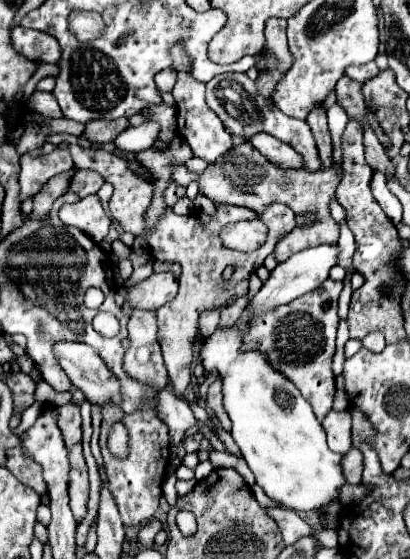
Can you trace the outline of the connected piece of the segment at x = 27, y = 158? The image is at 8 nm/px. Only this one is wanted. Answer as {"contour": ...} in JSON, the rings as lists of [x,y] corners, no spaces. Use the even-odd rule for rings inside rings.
{"contour":[[[54,149],[48,155],[22,155],[20,157],[20,199],[32,197],[38,189],[54,175],[64,173],[72,167],[70,153],[64,149]]]}

